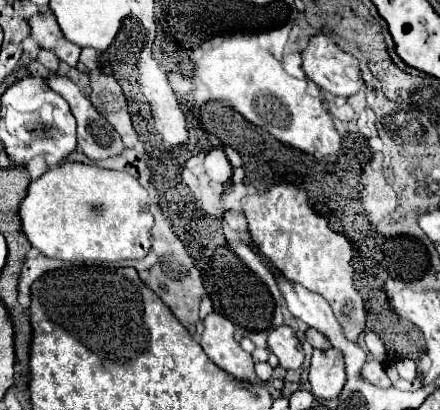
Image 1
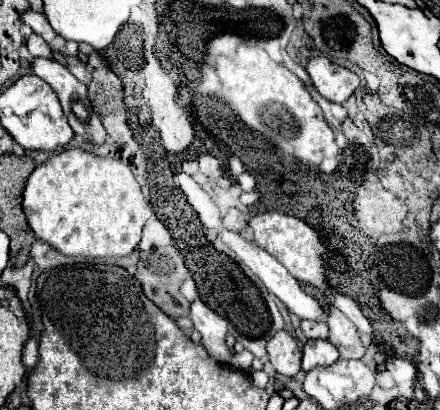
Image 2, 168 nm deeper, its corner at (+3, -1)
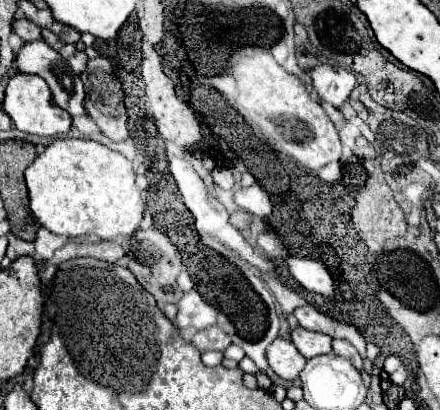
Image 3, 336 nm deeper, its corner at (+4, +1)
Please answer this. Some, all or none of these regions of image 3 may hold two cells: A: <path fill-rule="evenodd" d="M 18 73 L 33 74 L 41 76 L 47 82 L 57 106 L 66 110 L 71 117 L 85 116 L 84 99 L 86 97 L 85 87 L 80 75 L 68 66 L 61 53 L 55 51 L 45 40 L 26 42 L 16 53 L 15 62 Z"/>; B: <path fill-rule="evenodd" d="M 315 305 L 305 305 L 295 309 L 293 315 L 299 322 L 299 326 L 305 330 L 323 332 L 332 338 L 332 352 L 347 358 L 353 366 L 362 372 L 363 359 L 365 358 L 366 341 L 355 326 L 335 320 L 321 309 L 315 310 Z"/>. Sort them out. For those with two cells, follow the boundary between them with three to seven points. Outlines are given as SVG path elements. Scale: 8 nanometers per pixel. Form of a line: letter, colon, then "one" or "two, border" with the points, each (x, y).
A: one
B: two, border (332, 339), (334, 337), (345, 338), (362, 357)

